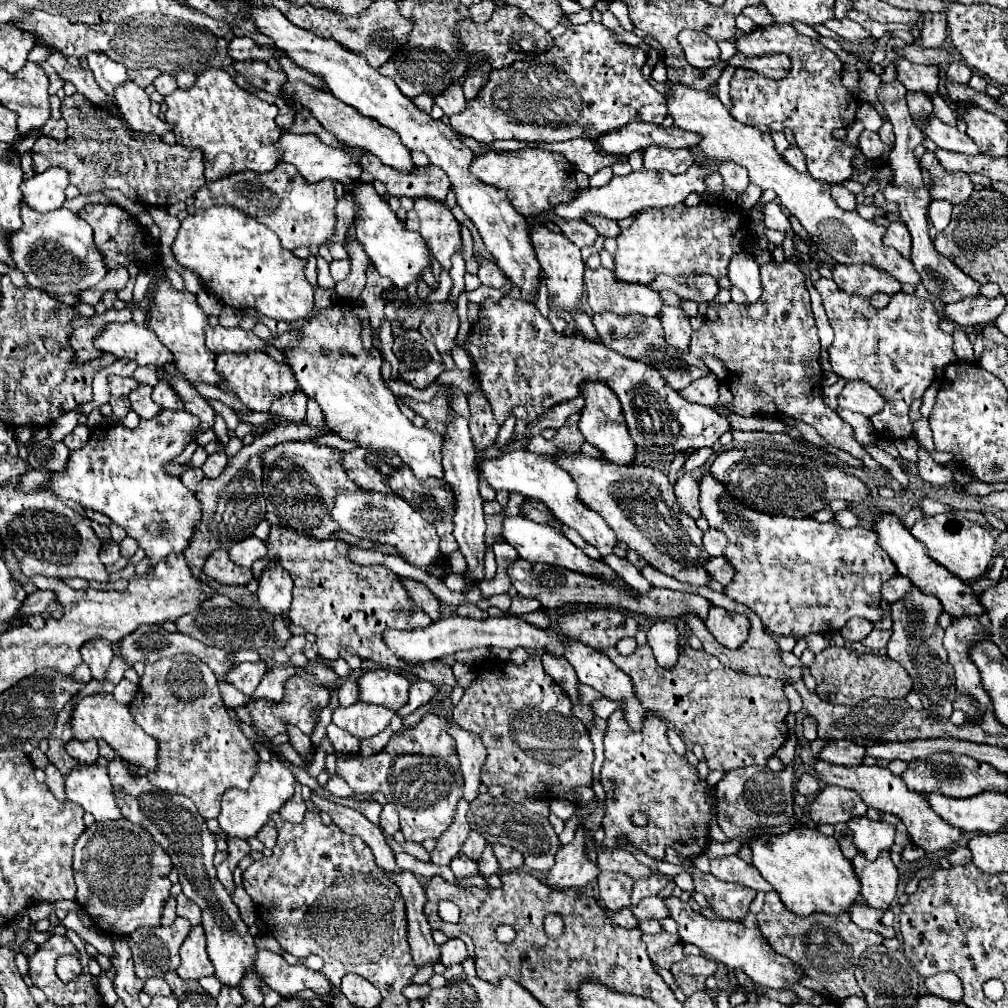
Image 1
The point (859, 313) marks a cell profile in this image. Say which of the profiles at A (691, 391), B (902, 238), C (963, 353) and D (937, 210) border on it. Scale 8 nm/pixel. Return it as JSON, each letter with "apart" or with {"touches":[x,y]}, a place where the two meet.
{"A":"apart","B":"apart","C":{"touches":[953,347]},"D":"apart"}

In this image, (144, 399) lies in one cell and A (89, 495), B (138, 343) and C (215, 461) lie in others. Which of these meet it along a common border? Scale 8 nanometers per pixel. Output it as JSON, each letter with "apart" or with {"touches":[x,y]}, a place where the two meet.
{"A":{"touches":[151,417]},"B":"apart","C":"apart"}

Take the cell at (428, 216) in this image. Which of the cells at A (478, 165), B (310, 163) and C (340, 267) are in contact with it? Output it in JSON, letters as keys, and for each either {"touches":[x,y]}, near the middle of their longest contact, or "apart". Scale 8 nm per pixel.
{"A":"apart","B":"apart","C":"apart"}

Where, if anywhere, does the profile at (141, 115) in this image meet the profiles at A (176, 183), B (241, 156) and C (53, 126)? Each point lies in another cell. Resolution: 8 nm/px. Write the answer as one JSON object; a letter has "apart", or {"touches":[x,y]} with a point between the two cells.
{"A":{"touches":[137,130]},"B":{"touches":[170,121]},"C":"apart"}

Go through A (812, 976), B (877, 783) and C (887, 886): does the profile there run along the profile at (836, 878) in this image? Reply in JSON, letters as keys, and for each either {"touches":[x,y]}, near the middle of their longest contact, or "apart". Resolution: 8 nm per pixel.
{"A":{"touches":[804,916]},"B":"apart","C":{"touches":[857,876]}}

